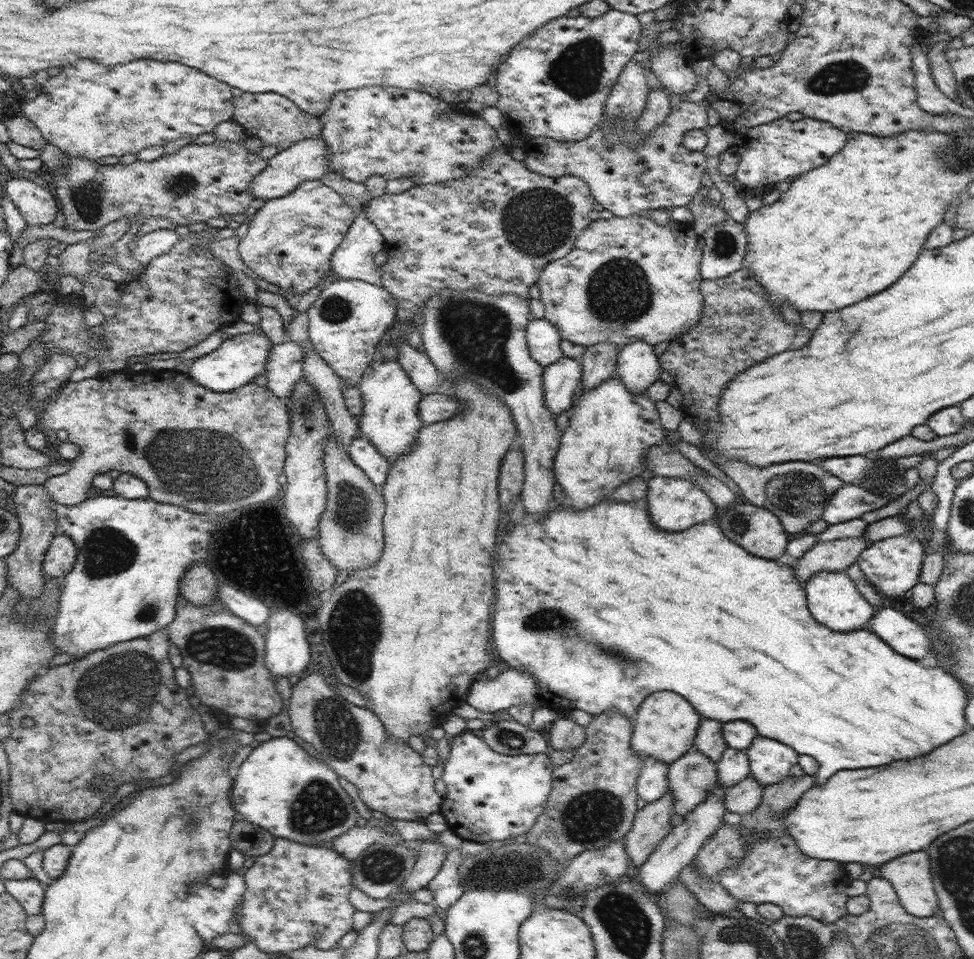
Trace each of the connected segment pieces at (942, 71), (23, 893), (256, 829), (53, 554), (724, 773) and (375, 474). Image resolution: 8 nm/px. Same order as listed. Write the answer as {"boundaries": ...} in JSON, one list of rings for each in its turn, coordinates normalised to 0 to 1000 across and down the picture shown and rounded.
{"boundaries":[[[[964,43],[955,47],[955,72],[957,73],[957,80],[961,91],[972,101],[978,104],[984,104],[984,90],[979,80],[979,75],[973,63],[971,63],[972,45]]],[[[35,913],[23,918],[3,918],[5,928],[8,929],[25,946],[28,953],[41,953],[47,925]]],[[[244,852],[237,863],[238,885],[252,892],[268,894],[279,886],[282,874],[273,864]]],[[[61,554],[46,578],[44,599],[56,603],[70,600],[76,591],[80,574],[70,558]]],[[[747,779],[741,790],[735,796],[737,818],[744,822],[754,820],[770,808],[769,790],[767,783],[756,782]]],[[[370,455],[361,460],[356,471],[359,478],[384,504],[386,511],[392,514],[392,509],[399,493],[400,484],[398,479],[391,474],[382,462]]]]}

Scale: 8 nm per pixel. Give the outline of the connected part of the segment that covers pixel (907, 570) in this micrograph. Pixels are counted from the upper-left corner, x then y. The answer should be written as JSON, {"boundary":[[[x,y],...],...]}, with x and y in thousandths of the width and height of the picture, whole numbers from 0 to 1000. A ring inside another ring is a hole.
{"boundary":[[[934,553],[933,557],[910,561],[910,563],[893,567],[881,580],[880,588],[887,596],[889,604],[901,615],[903,621],[926,623],[931,615],[944,609],[943,603],[949,582],[950,571],[940,562],[938,555]]]}

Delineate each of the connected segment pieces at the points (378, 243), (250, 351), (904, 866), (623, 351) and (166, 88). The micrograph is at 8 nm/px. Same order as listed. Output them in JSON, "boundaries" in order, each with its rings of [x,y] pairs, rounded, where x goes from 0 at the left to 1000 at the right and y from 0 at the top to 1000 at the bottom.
{"boundaries":[[[[374,219],[364,224],[352,251],[346,257],[340,269],[340,282],[345,291],[368,291],[386,298],[392,298],[391,282],[384,274],[384,266],[395,259],[395,248],[387,236],[379,229]]],[[[268,342],[259,348],[244,348],[237,355],[228,355],[224,364],[197,375],[197,379],[189,383],[189,386],[207,403],[220,409],[234,409],[260,398],[266,390],[272,390],[272,382],[279,360],[277,352]]],[[[950,887],[928,891],[909,899],[903,914],[913,918],[921,930],[925,944],[940,956],[958,955],[964,938],[957,918],[954,891]]],[[[653,356],[641,360],[636,364],[631,390],[648,410],[652,412],[663,411],[666,403],[678,395],[680,384],[677,371],[671,368],[671,360],[663,356]]],[[[82,60],[76,71],[64,71],[39,94],[38,103],[18,113],[23,121],[70,164],[98,168],[107,163],[141,161],[152,152],[168,153],[183,144],[220,139],[226,128],[239,124],[240,117],[234,88],[185,65],[152,60],[113,71]]]]}

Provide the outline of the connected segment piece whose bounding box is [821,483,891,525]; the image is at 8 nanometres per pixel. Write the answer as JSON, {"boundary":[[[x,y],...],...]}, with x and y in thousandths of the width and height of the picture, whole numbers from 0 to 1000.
{"boundary":[[[875,504],[866,505],[854,519],[850,520],[843,540],[852,547],[871,544],[877,540],[884,540],[888,534],[910,528],[914,520],[910,516],[897,515]]]}

